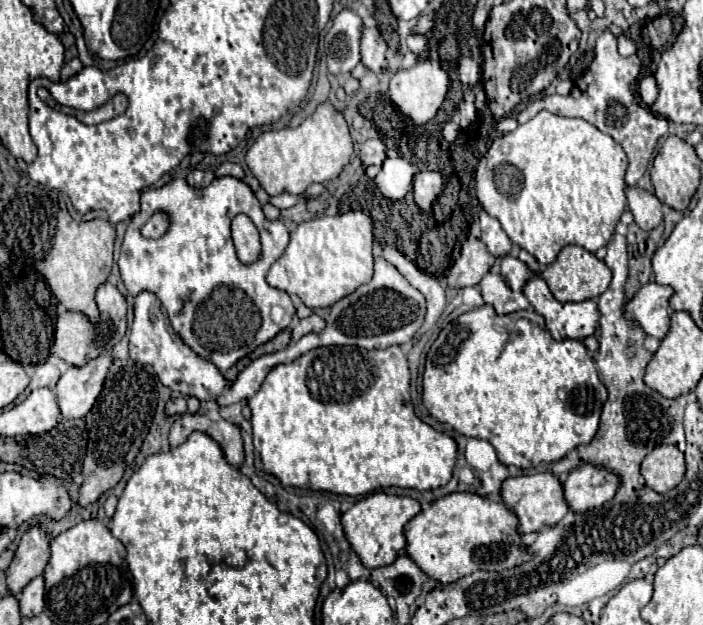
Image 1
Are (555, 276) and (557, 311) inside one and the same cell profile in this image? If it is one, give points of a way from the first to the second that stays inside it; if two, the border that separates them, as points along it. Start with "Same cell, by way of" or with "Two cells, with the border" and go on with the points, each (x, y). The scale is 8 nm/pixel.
Two cells, with the border (540, 276), (546, 281), (548, 288), (550, 288), (558, 302), (583, 302), (584, 300), (594, 299)

